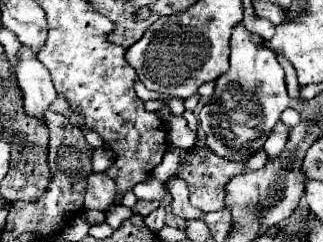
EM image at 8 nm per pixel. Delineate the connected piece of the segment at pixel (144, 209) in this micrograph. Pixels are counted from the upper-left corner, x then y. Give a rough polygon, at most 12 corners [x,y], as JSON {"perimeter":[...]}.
{"perimeter":[[140,200],[132,212],[146,218],[150,212],[158,210],[160,202]]}

